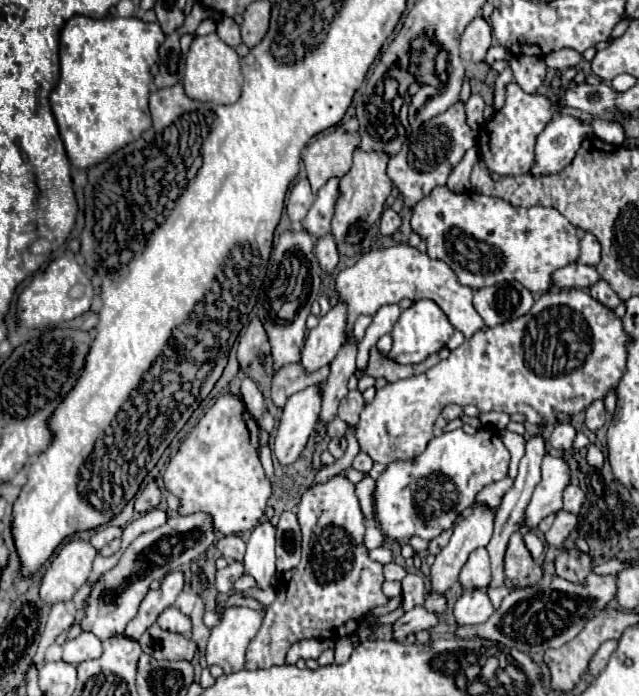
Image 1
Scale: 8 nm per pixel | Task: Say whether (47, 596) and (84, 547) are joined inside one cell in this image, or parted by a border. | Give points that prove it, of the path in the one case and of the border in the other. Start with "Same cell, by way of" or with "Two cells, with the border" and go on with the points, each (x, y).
Same cell, by way of (73, 562)

